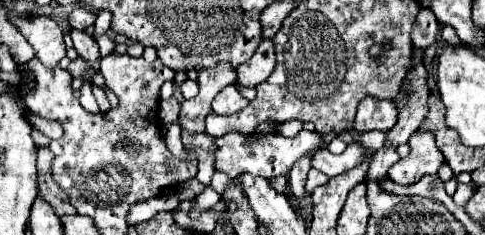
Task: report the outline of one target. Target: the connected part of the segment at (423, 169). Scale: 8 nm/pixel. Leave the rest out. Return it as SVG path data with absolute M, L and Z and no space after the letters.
M417 131L409 139L411 153L405 159L399 159L399 163L391 165L387 171L387 177L399 185L413 185L421 177L437 173L437 169L443 165L443 155L435 145L435 137L427 131Z

